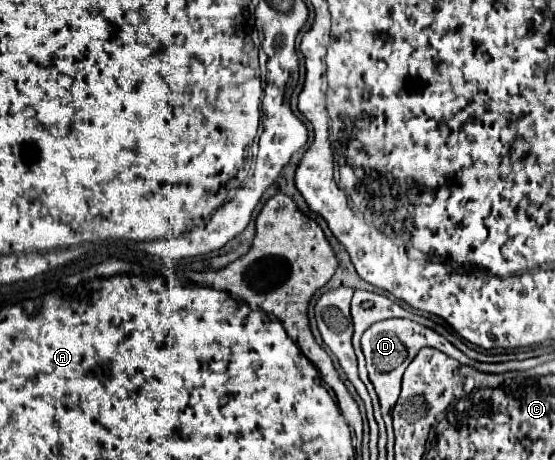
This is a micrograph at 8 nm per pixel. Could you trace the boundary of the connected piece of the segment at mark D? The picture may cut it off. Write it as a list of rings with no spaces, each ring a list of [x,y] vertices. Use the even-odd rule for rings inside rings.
[[[386,319],[386,321],[376,321],[370,329],[364,331],[362,339],[362,351],[364,351],[364,357],[366,357],[366,369],[368,369],[368,377],[378,393],[378,399],[380,399],[380,407],[382,407],[382,415],[384,419],[390,417],[392,413],[392,407],[396,405],[396,399],[400,395],[400,381],[402,381],[402,373],[404,369],[410,365],[410,361],[416,357],[416,353],[422,349],[422,347],[434,347],[442,353],[446,353],[448,357],[460,361],[462,365],[470,365],[478,371],[486,371],[486,373],[502,373],[502,371],[510,371],[510,369],[518,369],[522,371],[522,361],[508,361],[508,363],[478,363],[478,361],[472,361],[470,357],[466,357],[462,351],[458,351],[450,341],[446,341],[442,335],[438,335],[436,331],[420,325],[420,323],[414,323],[410,319]]]

